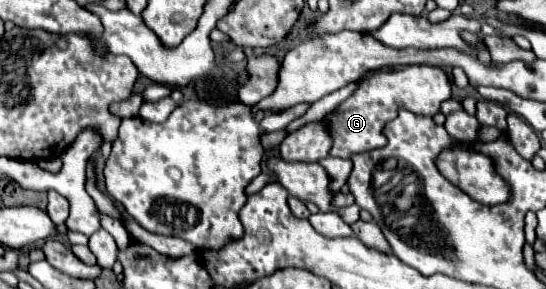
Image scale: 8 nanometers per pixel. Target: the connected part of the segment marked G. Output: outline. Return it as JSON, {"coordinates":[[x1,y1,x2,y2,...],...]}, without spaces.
{"coordinates":[[406,65,406,69,396,69,392,73,376,73,360,83,360,89,346,99,340,109,328,115,332,123,334,145,330,155,348,159,354,153,372,151,384,147,384,125,392,121,400,109,408,109,418,115,436,115,440,111,440,103,452,97,452,83,444,69,434,65]]}

